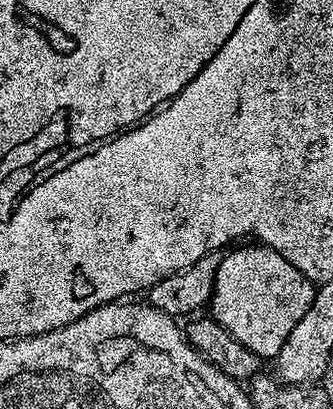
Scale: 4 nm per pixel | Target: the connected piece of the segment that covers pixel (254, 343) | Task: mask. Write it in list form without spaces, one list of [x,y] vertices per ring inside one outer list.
[[[240,244],[232,249],[221,257],[214,276],[210,317],[260,359],[274,360],[282,352],[286,336],[306,316],[317,287],[290,260],[268,246]]]

